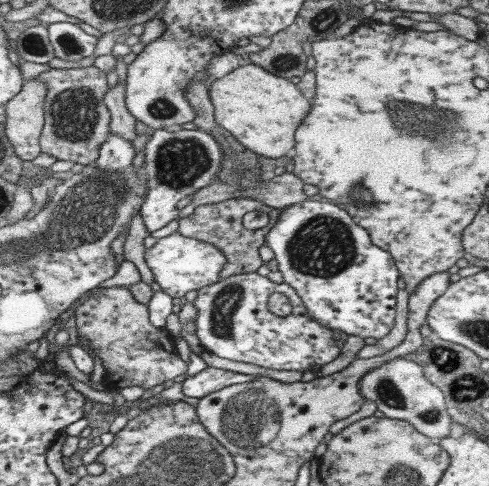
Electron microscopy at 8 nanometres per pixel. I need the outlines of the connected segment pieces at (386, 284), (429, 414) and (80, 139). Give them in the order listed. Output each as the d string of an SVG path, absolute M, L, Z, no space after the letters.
M318 197L309 198L281 210L276 224L266 234L265 244L274 252L284 283L288 283L296 291L312 319L322 326L328 325L333 331L343 331L361 339L372 337L377 340L393 330L398 280L401 277L399 270L392 255L372 244L368 231L354 223L348 211L330 201Z
M406 356L383 360L382 365L370 369L358 380L363 398L376 402L377 409L385 417L408 421L418 432L435 442L448 437L453 419L447 410L444 393L428 380L423 366L406 359Z
M90 66L51 69L38 78L47 84L45 122L39 139L41 152L55 156L57 160L72 160L83 165L94 164L100 146L111 133L111 115L103 100L109 90L107 74Z

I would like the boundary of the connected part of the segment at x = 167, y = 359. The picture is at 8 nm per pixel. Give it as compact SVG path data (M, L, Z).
M124 286L102 289L81 304L74 317L79 335L77 345L102 362L106 372L102 383L110 390L126 386L154 388L187 372L187 363L178 355L171 333L152 324L147 305L137 301Z

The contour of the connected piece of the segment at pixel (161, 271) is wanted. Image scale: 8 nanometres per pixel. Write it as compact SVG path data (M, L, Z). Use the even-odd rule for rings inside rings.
M178 232L157 239L154 246L146 250L144 258L150 274L154 274L154 281L158 282L160 288L173 298L182 298L192 290L200 290L219 281L220 272L226 266L226 255L216 245L182 236Z

